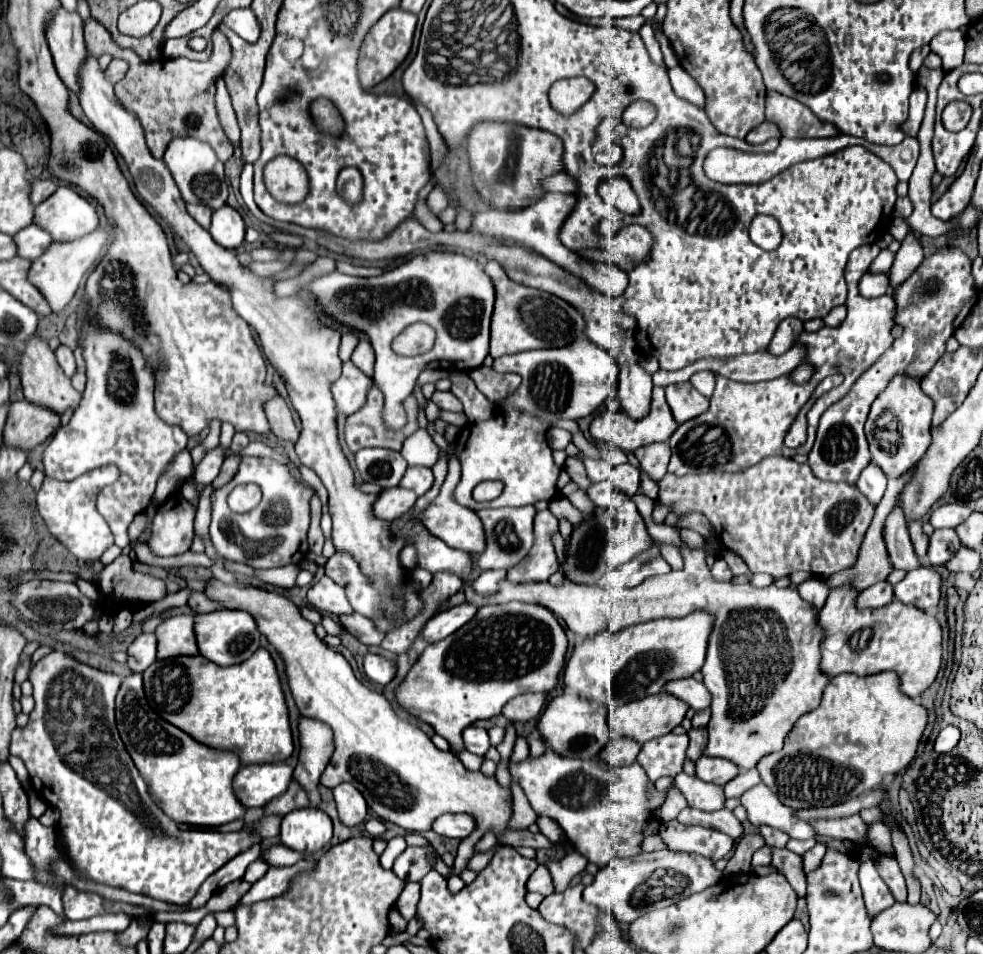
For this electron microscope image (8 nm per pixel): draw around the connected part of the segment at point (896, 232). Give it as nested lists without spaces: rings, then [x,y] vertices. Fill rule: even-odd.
[[[894,218],[890,226],[890,234],[897,239],[902,241],[908,232],[911,230],[910,225],[906,223],[902,218]]]

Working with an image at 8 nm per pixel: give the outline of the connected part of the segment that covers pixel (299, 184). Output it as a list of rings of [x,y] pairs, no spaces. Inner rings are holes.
[[[276,157],[264,167],[264,181],[270,195],[282,203],[300,203],[308,193],[308,175],[300,163]]]

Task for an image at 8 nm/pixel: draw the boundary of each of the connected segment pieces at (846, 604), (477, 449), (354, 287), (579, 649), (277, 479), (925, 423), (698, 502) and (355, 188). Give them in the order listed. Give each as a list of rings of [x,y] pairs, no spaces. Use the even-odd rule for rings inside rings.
[[[840,587],[836,591],[830,591],[822,611],[820,611],[820,623],[826,629],[824,641],[822,641],[822,663],[820,667],[830,675],[840,673],[856,673],[856,675],[872,675],[882,671],[896,671],[900,675],[900,689],[916,699],[920,697],[938,677],[938,671],[942,667],[942,627],[936,621],[936,617],[920,611],[918,607],[892,601],[886,607],[880,609],[858,609],[856,599],[860,591],[852,591],[852,587]]]
[[[576,339],[574,343],[560,347],[560,349],[536,349],[534,359],[528,361],[528,369],[522,369],[522,385],[514,395],[510,395],[504,403],[500,403],[502,411],[488,419],[480,421],[474,425],[468,425],[460,431],[460,437],[454,445],[454,455],[462,463],[462,479],[454,491],[454,497],[460,505],[480,511],[486,507],[524,507],[524,505],[534,505],[536,501],[550,501],[560,493],[560,489],[570,481],[568,473],[560,467],[554,465],[552,461],[552,449],[548,444],[544,444],[544,433],[548,431],[552,421],[558,419],[580,419],[590,413],[594,413],[612,393],[616,393],[618,387],[618,375],[620,375],[620,365],[608,351],[592,343],[590,339]],[[482,481],[502,481],[504,491],[498,499],[488,501],[488,503],[476,503],[472,497],[472,491],[478,483]]]
[[[430,251],[382,273],[382,277],[348,277],[344,273],[326,273],[302,285],[320,309],[336,323],[366,333],[376,353],[376,385],[384,393],[382,421],[388,431],[406,427],[404,399],[412,393],[414,381],[426,367],[438,369],[450,363],[452,369],[472,371],[480,367],[490,347],[490,319],[494,313],[496,291],[484,267],[472,259],[448,251]],[[424,321],[436,331],[434,347],[416,357],[394,355],[392,339],[412,323]]]
[[[668,619],[632,625],[618,633],[602,631],[574,647],[564,669],[564,683],[580,697],[600,701],[606,707],[660,693],[664,683],[692,677],[702,669],[710,631],[712,623],[668,623]]]
[[[242,457],[240,469],[234,475],[234,479],[222,489],[218,489],[212,497],[210,541],[216,553],[222,559],[240,561],[260,569],[300,563],[304,559],[302,551],[308,553],[306,533],[310,525],[310,497],[312,497],[312,489],[298,485],[288,473],[286,465],[264,457]],[[240,483],[256,483],[264,493],[262,503],[250,513],[242,513],[242,515],[230,511],[226,503],[230,491]]]
[[[894,377],[886,391],[872,403],[866,421],[866,439],[876,463],[886,477],[902,477],[924,455],[930,443],[932,401],[922,393],[920,383],[910,377]]]
[[[772,457],[772,459],[762,459],[760,463],[740,471],[740,473],[716,473],[716,471],[710,471],[710,473],[698,473],[698,475],[682,475],[682,477],[676,477],[672,473],[666,473],[664,479],[660,481],[660,493],[658,493],[658,499],[660,503],[668,505],[670,507],[670,513],[674,513],[676,517],[684,517],[688,515],[690,511],[700,511],[704,513],[704,517],[710,521],[716,537],[720,539],[720,543],[734,551],[736,555],[740,555],[744,559],[744,563],[748,565],[748,569],[752,573],[768,573],[772,575],[774,579],[778,577],[786,577],[788,573],[792,571],[808,571],[808,573],[814,573],[814,575],[820,575],[820,577],[828,577],[828,575],[834,575],[836,571],[844,571],[844,569],[850,569],[854,567],[854,563],[858,561],[858,553],[860,553],[860,545],[864,541],[864,533],[874,517],[874,507],[866,501],[866,497],[856,489],[856,487],[850,487],[848,483],[826,483],[826,481],[820,481],[814,477],[814,473],[810,471],[810,467],[804,463],[796,463],[794,459],[790,457]]]
[[[346,167],[340,171],[338,193],[350,203],[358,203],[362,197],[362,175],[356,167]]]

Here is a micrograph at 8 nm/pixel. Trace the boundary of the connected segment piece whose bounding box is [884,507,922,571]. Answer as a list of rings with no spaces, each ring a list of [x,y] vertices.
[[[898,507],[888,515],[888,519],[884,523],[884,541],[886,541],[888,553],[890,553],[892,565],[896,569],[912,571],[912,569],[922,567],[918,555],[914,553],[904,515],[902,515],[902,511]]]

